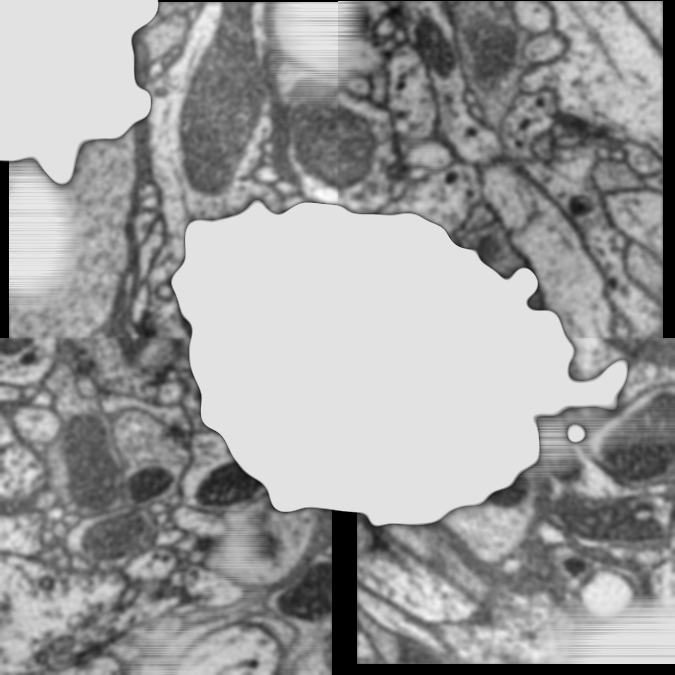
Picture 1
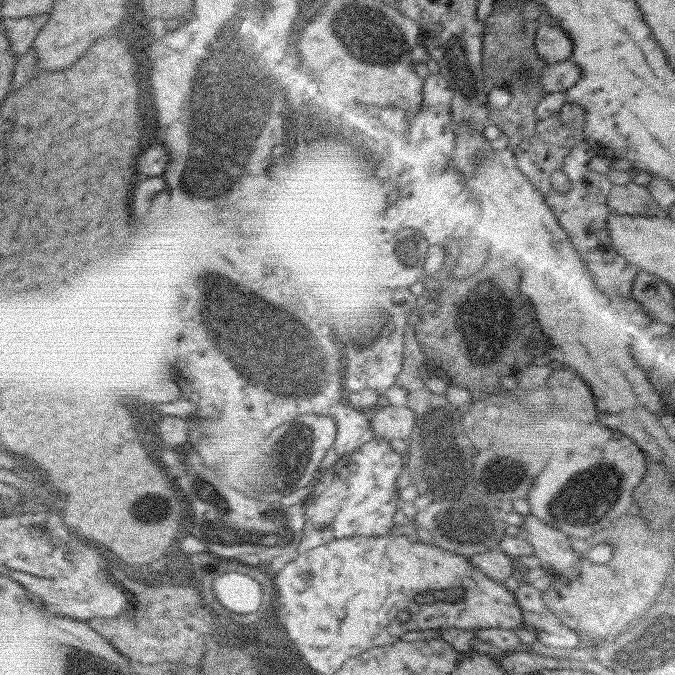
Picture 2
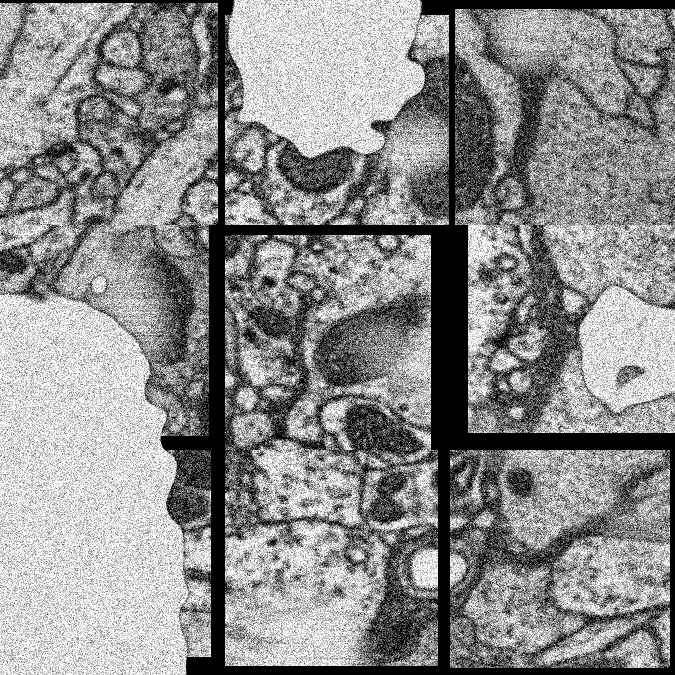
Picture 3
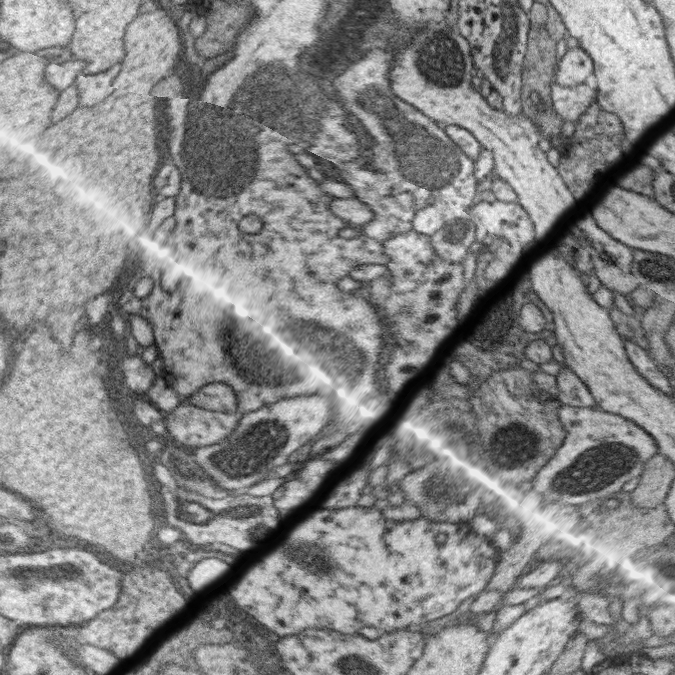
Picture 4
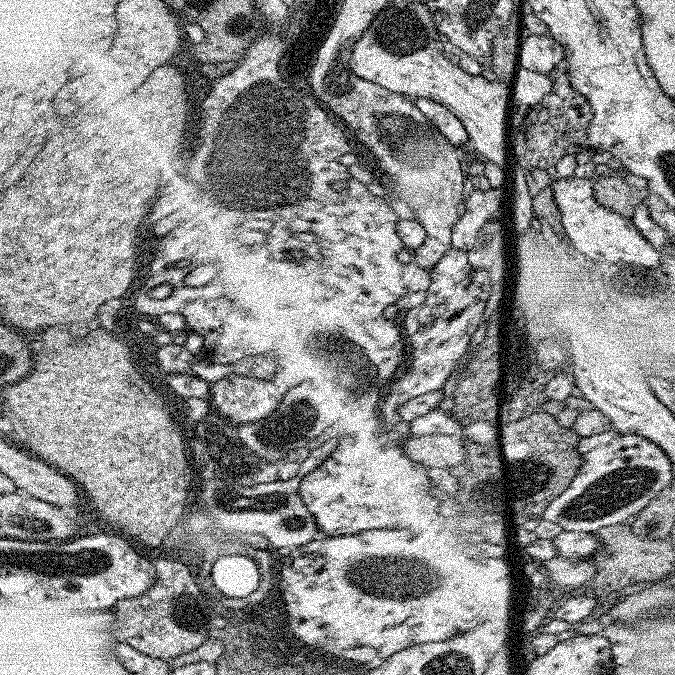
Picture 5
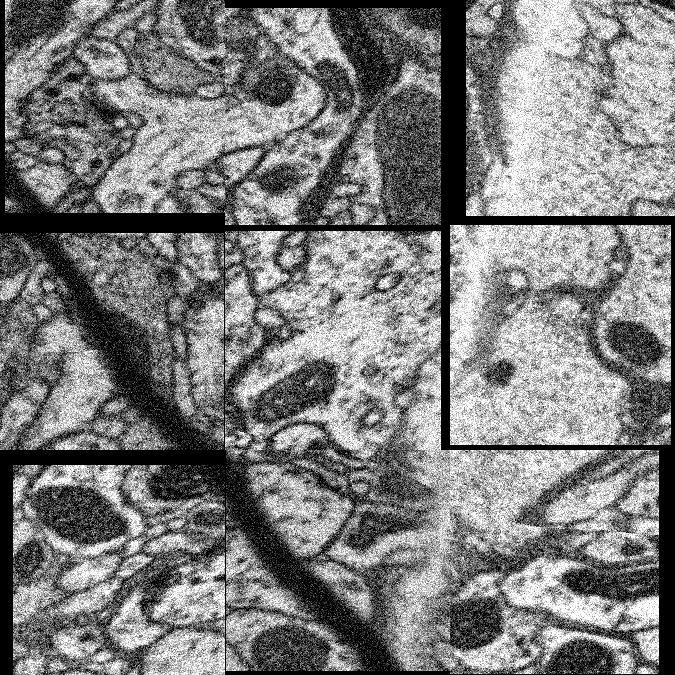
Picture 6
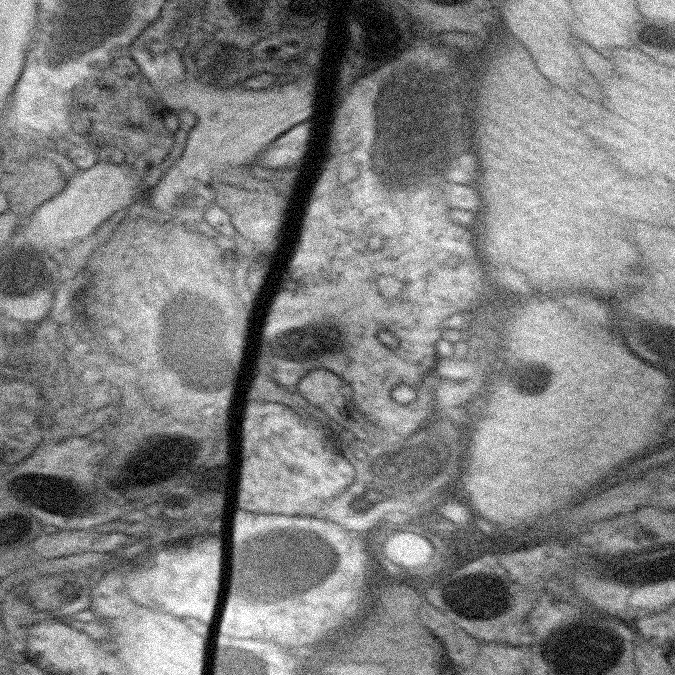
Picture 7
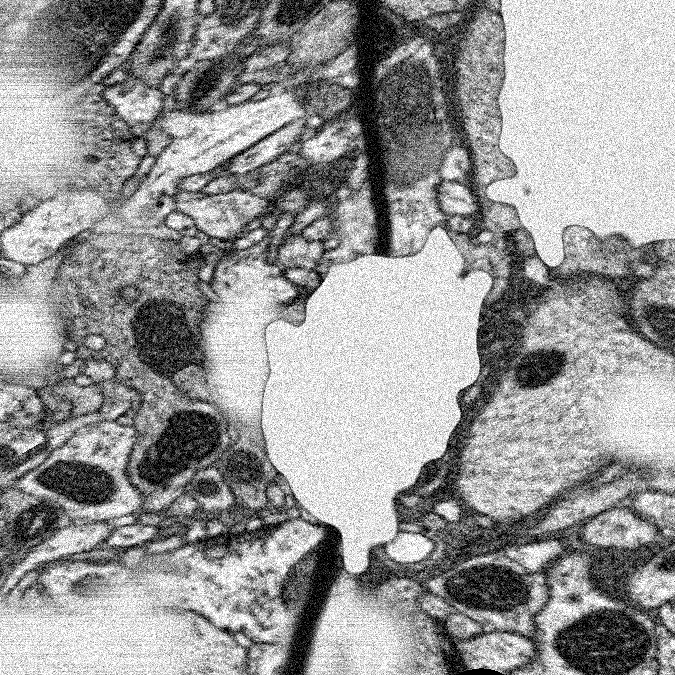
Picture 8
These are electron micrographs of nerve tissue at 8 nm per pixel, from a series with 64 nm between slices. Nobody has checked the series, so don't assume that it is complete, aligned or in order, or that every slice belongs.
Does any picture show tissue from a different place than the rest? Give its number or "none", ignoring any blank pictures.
none

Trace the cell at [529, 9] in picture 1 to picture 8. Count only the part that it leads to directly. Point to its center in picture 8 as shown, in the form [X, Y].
[139, 102]

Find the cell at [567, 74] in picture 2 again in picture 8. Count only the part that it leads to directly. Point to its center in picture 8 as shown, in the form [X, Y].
[211, 140]

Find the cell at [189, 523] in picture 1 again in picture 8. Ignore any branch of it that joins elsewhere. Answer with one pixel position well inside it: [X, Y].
[70, 540]

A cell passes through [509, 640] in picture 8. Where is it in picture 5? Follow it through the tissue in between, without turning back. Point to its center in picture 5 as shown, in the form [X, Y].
[141, 667]

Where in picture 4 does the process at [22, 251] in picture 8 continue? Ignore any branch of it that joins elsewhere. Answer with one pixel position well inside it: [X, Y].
[637, 222]

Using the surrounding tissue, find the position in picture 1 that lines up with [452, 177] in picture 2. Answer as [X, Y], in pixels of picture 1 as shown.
[443, 149]

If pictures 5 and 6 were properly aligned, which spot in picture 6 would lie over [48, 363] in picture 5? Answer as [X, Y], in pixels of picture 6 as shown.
[582, 344]

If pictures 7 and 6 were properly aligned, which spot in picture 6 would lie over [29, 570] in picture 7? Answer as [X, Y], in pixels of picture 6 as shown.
[39, 614]

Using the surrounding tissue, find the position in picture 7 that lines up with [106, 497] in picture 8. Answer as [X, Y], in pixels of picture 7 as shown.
[73, 509]

